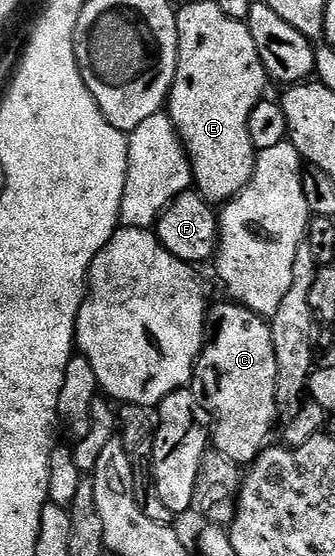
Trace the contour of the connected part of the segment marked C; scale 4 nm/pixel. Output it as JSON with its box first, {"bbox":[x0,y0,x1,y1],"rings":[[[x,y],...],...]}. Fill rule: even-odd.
{"bbox":[196,301,279,465],"rings":[[[233,301],[225,302],[215,307],[213,304],[206,316],[207,333],[196,364],[196,383],[202,386],[200,398],[210,414],[213,446],[234,463],[250,465],[267,446],[266,438],[274,427],[274,419],[279,418],[276,405],[276,353],[272,349],[269,322],[263,316],[252,313],[252,309]]]}

